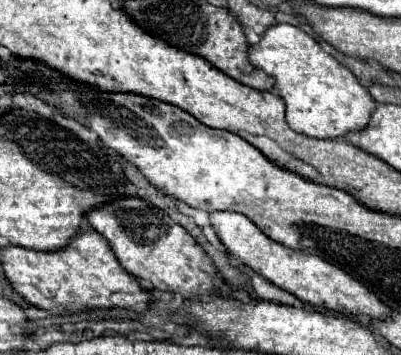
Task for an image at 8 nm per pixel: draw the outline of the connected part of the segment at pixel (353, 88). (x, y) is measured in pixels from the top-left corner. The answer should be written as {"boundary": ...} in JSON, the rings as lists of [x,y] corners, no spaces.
{"boundary":[[[288,23],[270,27],[260,43],[250,47],[250,61],[276,79],[274,91],[284,99],[286,121],[294,131],[316,139],[336,139],[370,123],[376,101],[368,89],[300,27]]]}

